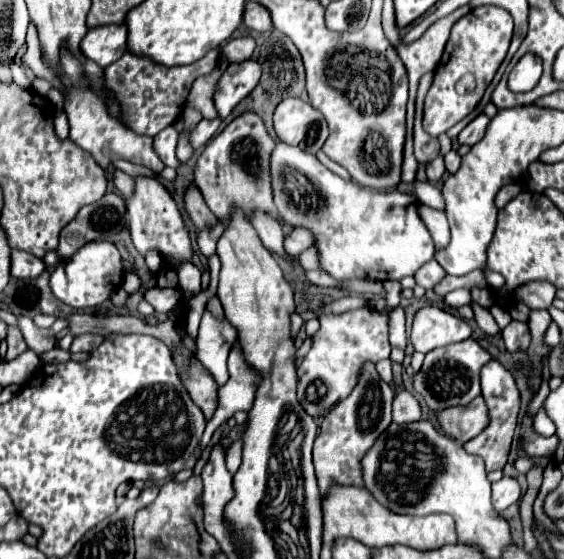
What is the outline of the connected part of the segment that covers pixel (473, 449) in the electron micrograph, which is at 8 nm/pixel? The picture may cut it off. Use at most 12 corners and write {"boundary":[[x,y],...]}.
{"boundary":[[497,360],[481,368],[489,426],[463,448],[503,470],[521,394]]}

